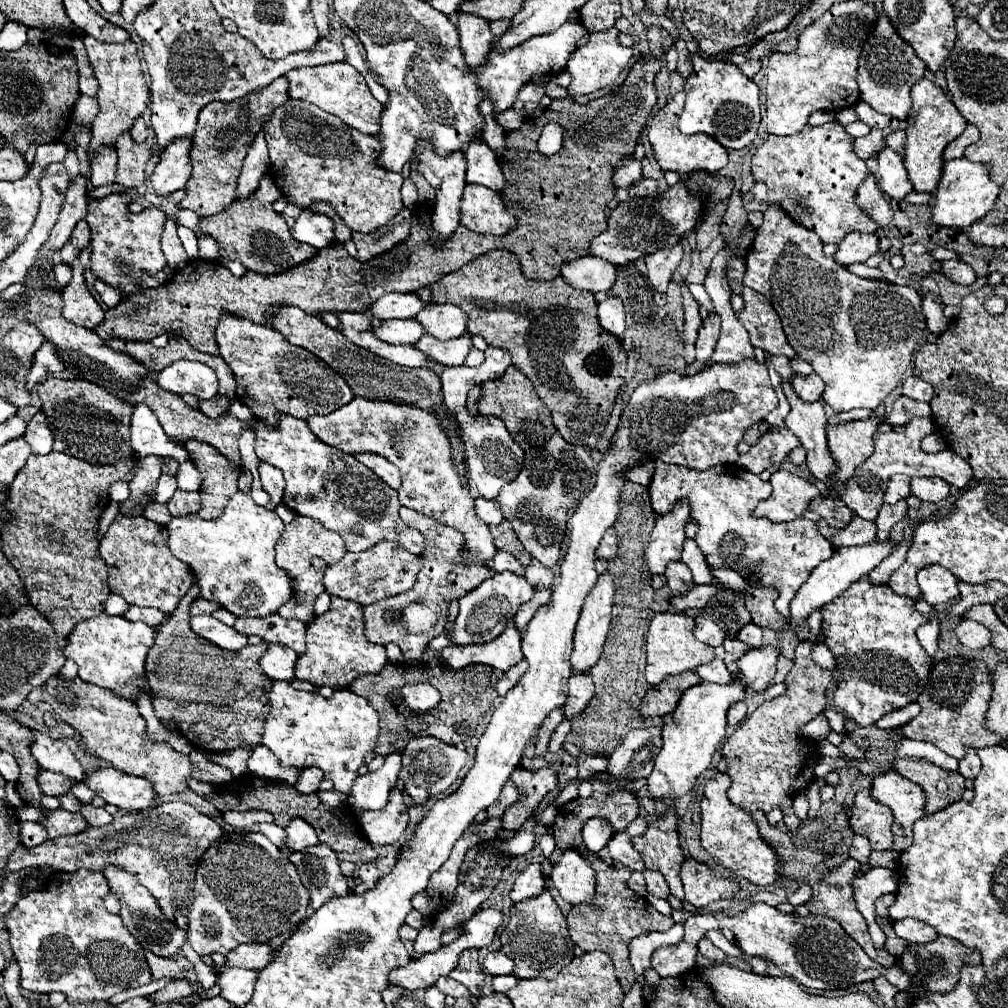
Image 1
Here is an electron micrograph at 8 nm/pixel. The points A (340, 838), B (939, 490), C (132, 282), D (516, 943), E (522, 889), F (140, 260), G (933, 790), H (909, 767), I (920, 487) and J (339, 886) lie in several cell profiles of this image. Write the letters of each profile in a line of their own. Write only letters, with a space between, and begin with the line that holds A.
A
B I
C F
D
E
G H
J

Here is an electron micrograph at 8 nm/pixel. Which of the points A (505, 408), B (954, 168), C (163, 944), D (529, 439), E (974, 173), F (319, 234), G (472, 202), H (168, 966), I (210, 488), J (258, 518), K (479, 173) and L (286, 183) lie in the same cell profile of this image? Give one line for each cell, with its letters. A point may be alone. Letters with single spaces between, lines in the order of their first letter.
A D
B E
C
F
G
H
I
J
K
L

